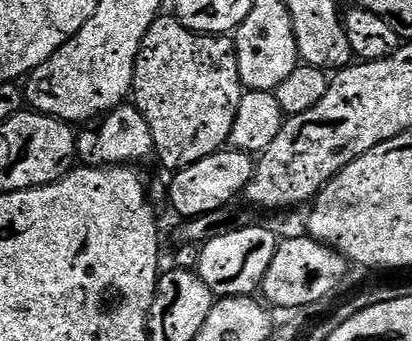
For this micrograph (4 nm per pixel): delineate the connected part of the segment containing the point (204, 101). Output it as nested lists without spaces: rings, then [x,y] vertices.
[[[158,16],[150,24],[146,36],[140,41],[131,97],[146,124],[150,124],[155,157],[160,157],[168,172],[185,170],[190,164],[225,149],[232,137],[240,97],[245,92],[240,84],[236,44],[231,37],[193,34],[175,16]]]

